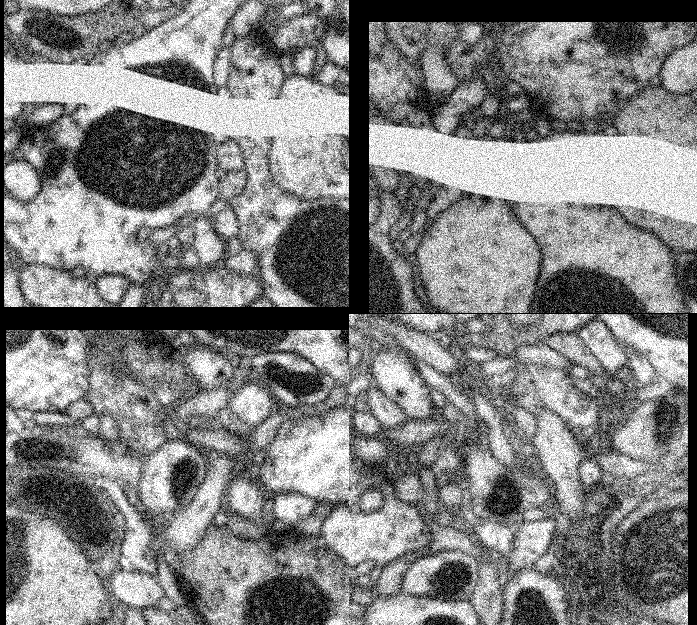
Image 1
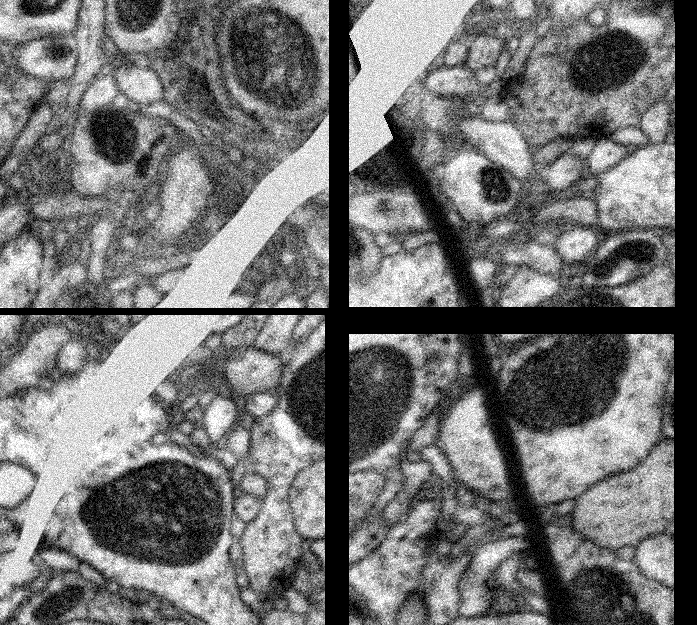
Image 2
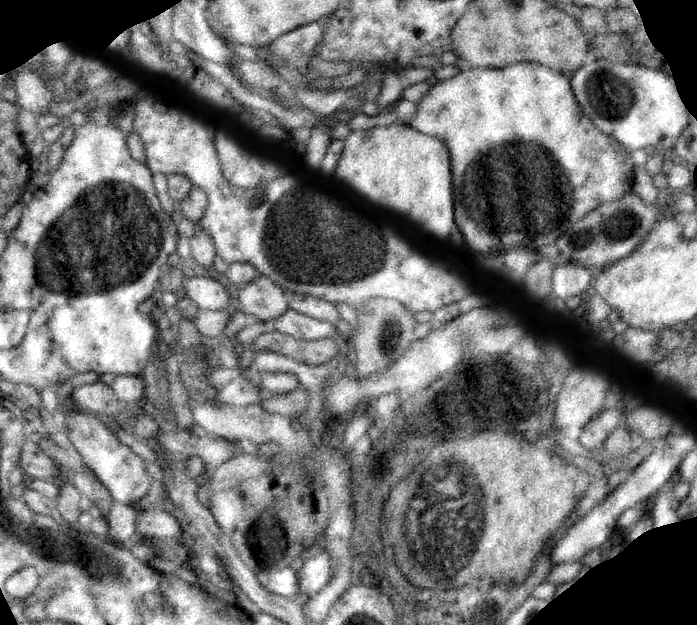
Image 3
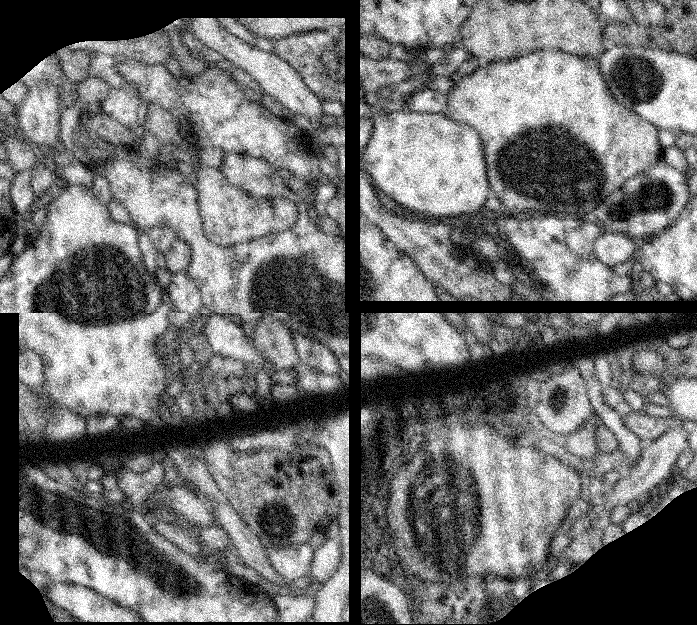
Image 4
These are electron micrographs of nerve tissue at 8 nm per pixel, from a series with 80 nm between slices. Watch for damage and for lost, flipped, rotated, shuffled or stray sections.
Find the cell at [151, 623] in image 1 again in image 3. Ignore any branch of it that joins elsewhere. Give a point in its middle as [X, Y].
[652, 423]

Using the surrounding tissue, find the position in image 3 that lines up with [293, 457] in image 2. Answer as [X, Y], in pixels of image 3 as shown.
[241, 211]

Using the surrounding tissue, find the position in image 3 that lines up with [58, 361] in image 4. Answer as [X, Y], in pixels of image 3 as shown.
[43, 327]

